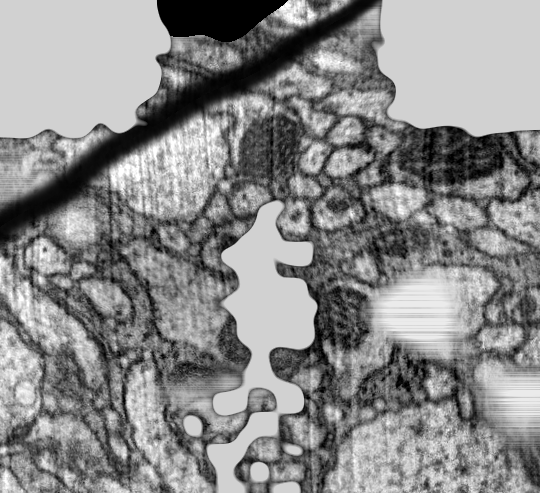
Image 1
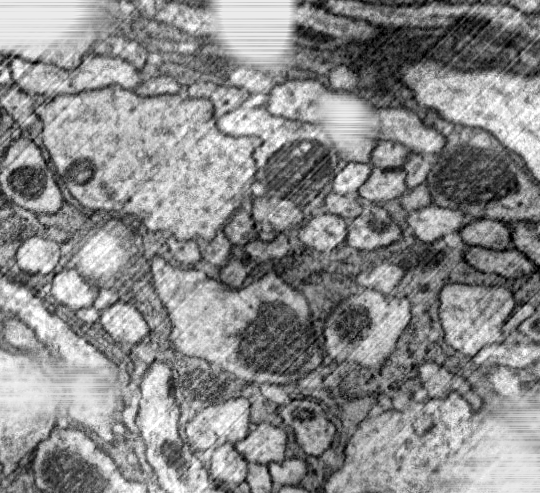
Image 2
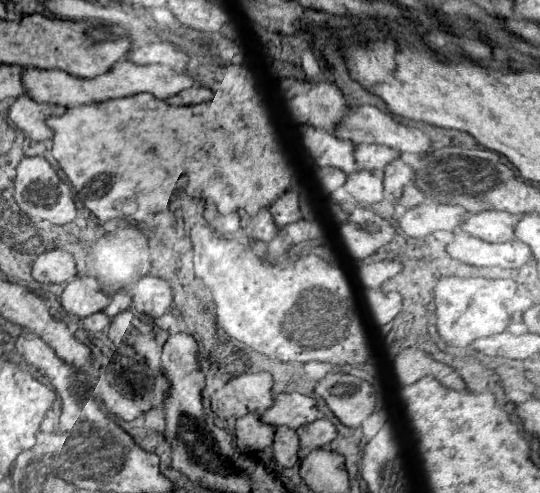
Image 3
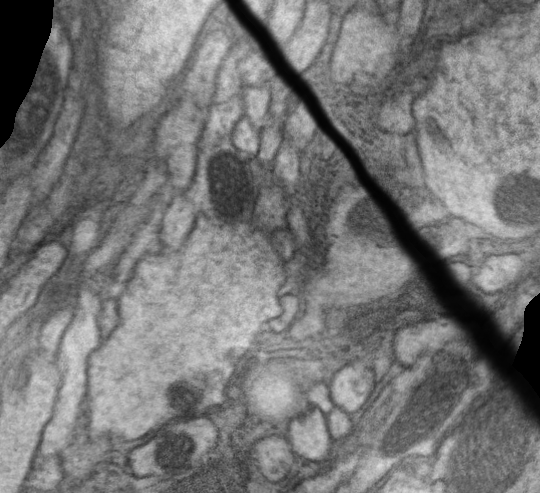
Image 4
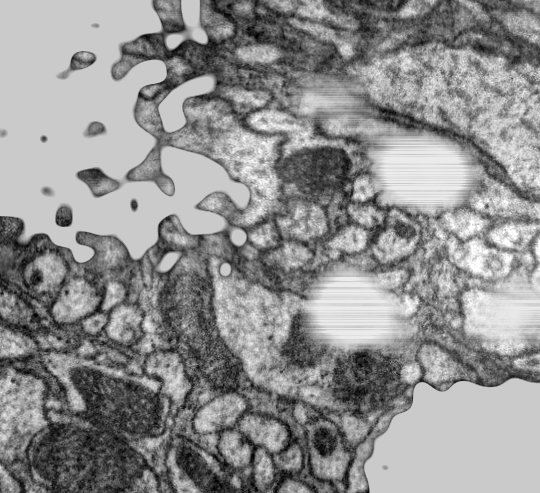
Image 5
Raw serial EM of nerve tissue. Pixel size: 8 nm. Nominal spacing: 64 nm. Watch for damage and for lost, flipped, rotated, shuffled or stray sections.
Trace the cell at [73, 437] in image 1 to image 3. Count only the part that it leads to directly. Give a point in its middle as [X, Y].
[73, 442]

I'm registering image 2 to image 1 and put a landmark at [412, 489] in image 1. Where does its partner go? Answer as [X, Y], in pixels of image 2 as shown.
[414, 485]

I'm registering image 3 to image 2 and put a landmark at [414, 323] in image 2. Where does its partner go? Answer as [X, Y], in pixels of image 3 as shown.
[399, 319]

